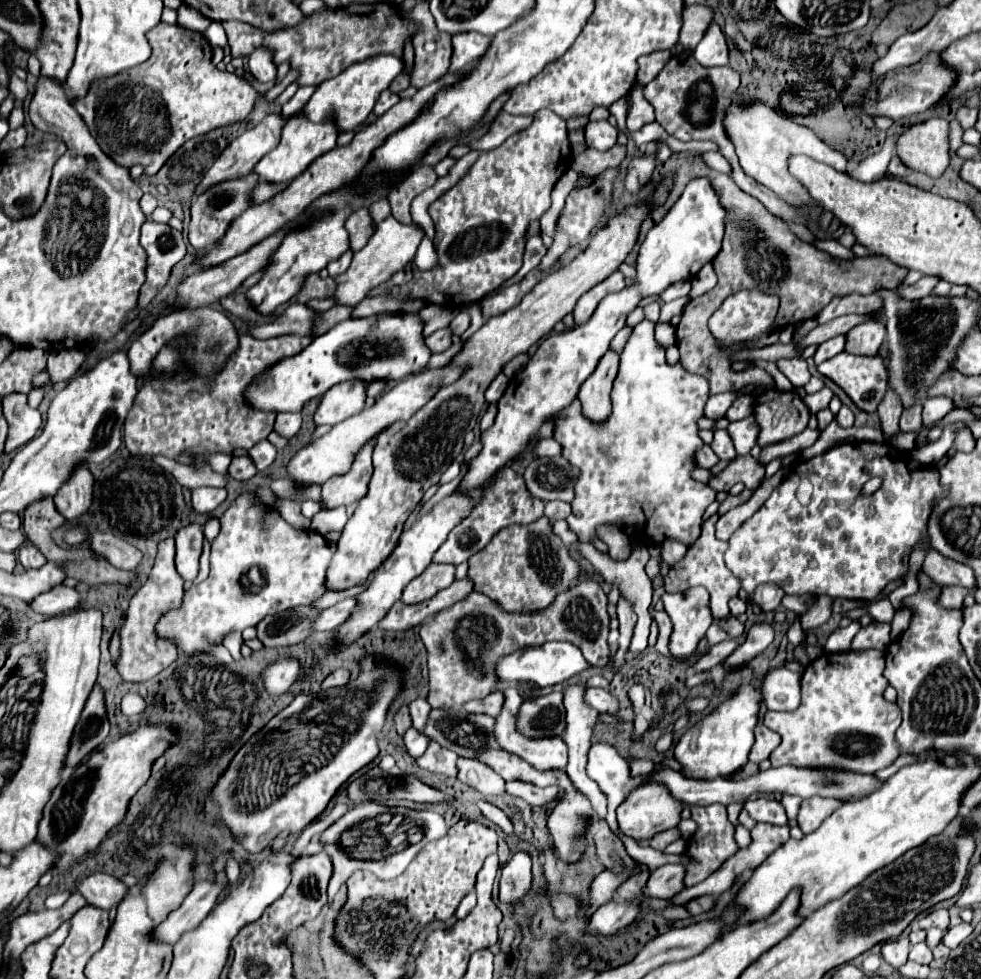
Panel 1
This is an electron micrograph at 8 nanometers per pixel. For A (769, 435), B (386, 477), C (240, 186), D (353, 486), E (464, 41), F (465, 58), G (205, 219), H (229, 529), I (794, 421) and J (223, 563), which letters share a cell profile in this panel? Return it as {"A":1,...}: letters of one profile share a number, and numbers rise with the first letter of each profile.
{"A":1,"B":2,"C":3,"D":4,"E":5,"F":5,"G":3,"H":6,"I":1,"J":6}

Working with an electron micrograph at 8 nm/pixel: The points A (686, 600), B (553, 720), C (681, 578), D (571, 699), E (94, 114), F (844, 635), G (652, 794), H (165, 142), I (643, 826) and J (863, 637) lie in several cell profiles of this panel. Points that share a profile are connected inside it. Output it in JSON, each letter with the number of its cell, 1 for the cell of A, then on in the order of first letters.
{"A":1,"B":2,"C":3,"D":4,"E":5,"F":6,"G":7,"H":5,"I":7,"J":8}

